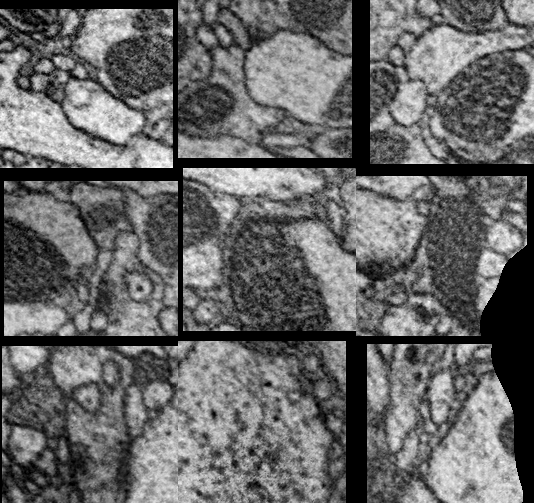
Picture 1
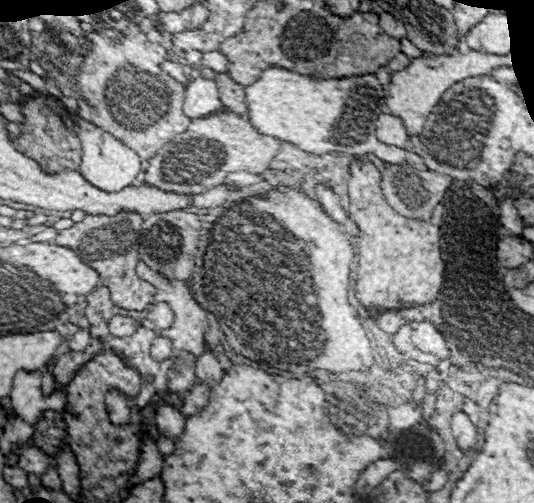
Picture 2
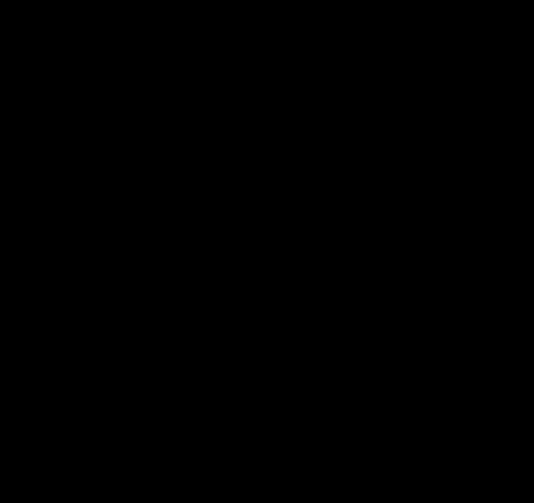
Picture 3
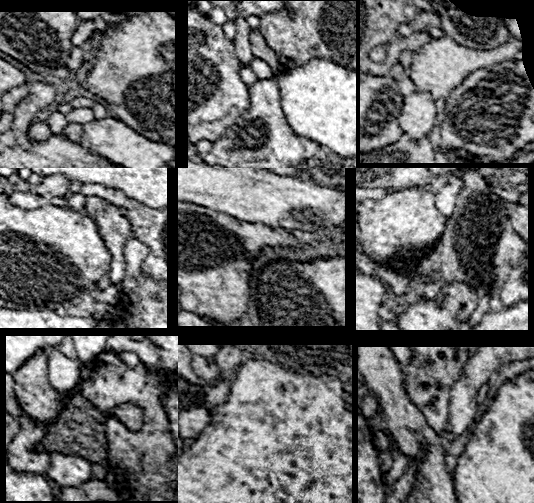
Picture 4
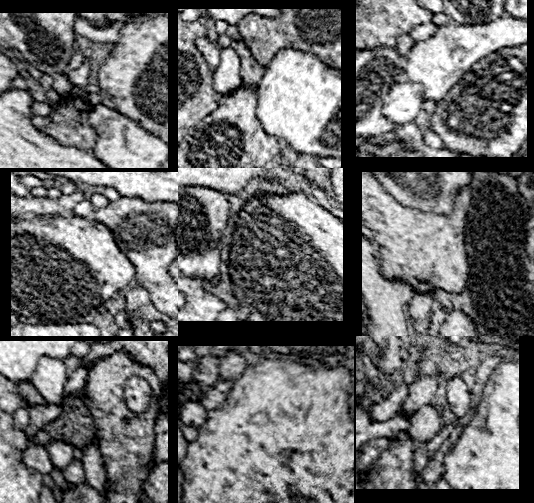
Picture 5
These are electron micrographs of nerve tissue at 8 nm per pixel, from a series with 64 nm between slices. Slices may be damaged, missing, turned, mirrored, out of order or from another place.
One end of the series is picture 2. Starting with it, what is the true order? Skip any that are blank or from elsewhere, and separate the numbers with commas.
2, 5, 1, 4

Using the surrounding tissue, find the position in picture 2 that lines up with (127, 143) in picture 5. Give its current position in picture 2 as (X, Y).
(106, 158)

